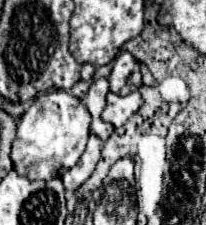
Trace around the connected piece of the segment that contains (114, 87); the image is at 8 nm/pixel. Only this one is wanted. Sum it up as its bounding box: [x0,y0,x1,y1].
[108,52,136,94]

